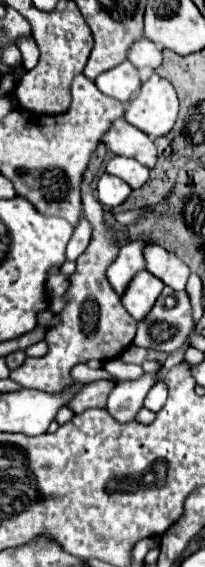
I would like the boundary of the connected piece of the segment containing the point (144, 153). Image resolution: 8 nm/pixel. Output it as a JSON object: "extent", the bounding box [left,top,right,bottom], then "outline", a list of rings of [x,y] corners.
{"extent":[101,118,157,168],"outline":[[[123,118],[113,122],[113,126],[105,132],[101,142],[113,154],[135,158],[137,162],[141,162],[147,168],[153,168],[157,162],[157,148],[153,144],[153,140]]]}

